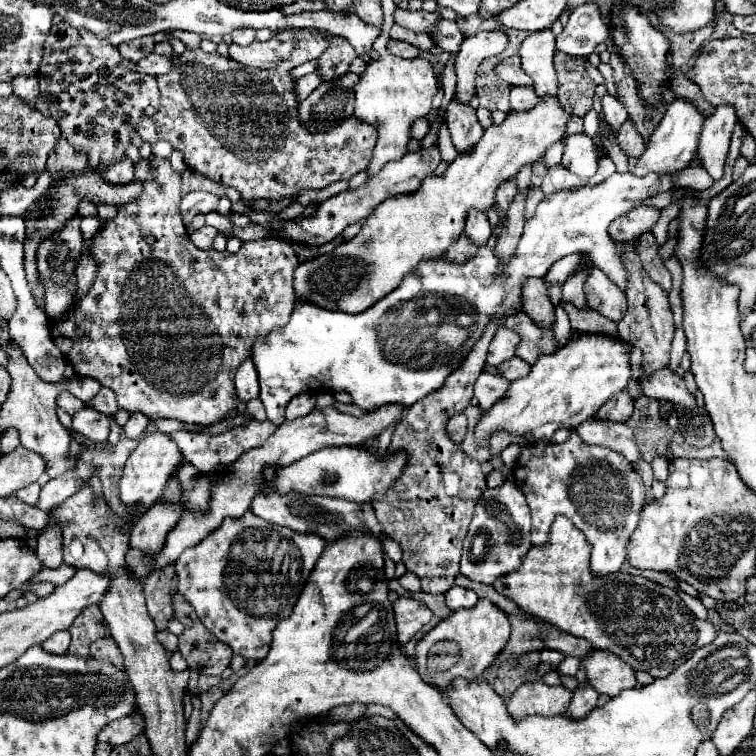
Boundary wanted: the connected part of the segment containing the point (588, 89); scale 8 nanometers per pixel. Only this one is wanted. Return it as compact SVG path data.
M576 65L572 71L564 69L560 71L560 85L558 85L558 99L562 105L570 109L572 115L584 117L592 109L592 99L594 99L594 89L596 85L592 83L586 73Z

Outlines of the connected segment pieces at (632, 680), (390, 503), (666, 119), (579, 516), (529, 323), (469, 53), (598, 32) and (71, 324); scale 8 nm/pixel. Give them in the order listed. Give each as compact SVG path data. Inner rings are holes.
M594 649L580 659L580 667L586 671L588 683L598 693L616 697L620 691L636 687L636 677L630 665L626 665L618 655L610 651Z
M490 317L490 323L484 325L480 339L464 363L448 375L444 387L408 407L408 413L394 429L390 449L410 449L414 457L410 457L410 465L406 465L406 473L400 477L398 485L394 485L386 497L372 501L384 533L400 543L404 553L402 563L408 571L414 571L422 579L422 591L428 593L446 593L454 585L454 577L460 571L458 563L462 541L474 507L486 489L486 477L480 463L450 441L446 435L446 421L470 405L474 381L484 369L488 345L498 327L498 317Z
M676 97L668 105L668 109L666 109L662 121L658 123L658 127L654 129L654 133L650 135L646 151L638 159L632 173L636 173L636 175L646 175L650 171L674 173L674 169L682 169L682 165L688 165L696 157L696 149L698 149L704 121L706 121L706 115L700 111L700 107L694 101L684 99L684 97Z
M572 429L568 441L562 445L546 441L530 443L516 461L514 477L532 511L532 545L544 547L554 517L566 515L592 545L590 567L594 575L608 575L624 565L630 537L644 507L646 487L622 453L588 445L580 439L576 429ZM576 455L590 455L590 465L576 467Z
M516 311L502 321L504 327L514 329L520 335L520 343L516 345L516 355L522 357L526 363L534 363L542 353L554 353L560 345L554 337L554 329L536 325L526 311Z
M480 31L472 37L466 37L456 55L456 99L470 103L474 95L474 75L482 59L500 55L508 45L508 35L504 31Z
M590 1L574 9L566 27L556 37L556 49L572 57L588 57L598 43L608 39L608 25L602 19L598 3Z
M156 155L150 157L154 165L154 177L144 183L144 193L138 197L138 201L132 201L130 205L124 205L118 209L118 215L114 221L106 221L100 231L94 237L92 255L96 257L100 271L96 275L94 285L90 287L88 295L76 303L76 311L70 311L58 323L52 327L52 337L62 349L64 357L74 365L76 373L82 377L98 379L104 387L110 387L116 393L118 405L130 413L140 411L148 415L150 419L156 417L172 417L184 423L200 423L200 425L212 425L216 421L222 421L230 411L236 411L240 407L240 399L236 395L234 387L234 373L246 361L252 357L252 345L258 337L266 337L276 325L286 325L290 319L290 309L294 307L294 271L298 267L298 259L294 249L282 241L282 239L260 239L260 241L248 241L242 243L238 253L228 251L214 251L214 249L198 249L188 237L188 231L180 219L180 175L172 169L168 159L160 159Z

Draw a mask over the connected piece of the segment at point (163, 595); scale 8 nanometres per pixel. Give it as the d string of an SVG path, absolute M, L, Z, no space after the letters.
M174 563L168 567L162 567L158 571L152 571L150 577L142 581L144 593L146 593L146 605L148 611L158 627L158 631L166 629L168 621L172 619L172 607L170 607L170 579L174 575Z

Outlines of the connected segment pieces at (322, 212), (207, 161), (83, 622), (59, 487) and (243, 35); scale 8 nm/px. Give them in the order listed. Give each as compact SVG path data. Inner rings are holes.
M434 145L434 147L420 147L418 151L410 151L406 153L402 159L398 161L390 161L382 167L382 171L370 179L368 183L364 183L362 187L358 187L356 191L348 189L348 191L342 191L326 201L320 203L318 207L318 213L304 219L302 223L286 223L282 229L278 229L278 237L282 239L290 239L290 241L298 241L298 243L306 243L306 245L322 245L322 243L328 243L332 241L334 237L338 237L348 225L352 223L364 223L366 217L388 197L392 195L398 195L398 193L412 193L414 189L418 189L420 181L428 175L432 175L436 171L440 163L440 149Z
M302 29L298 33L298 47L294 49L290 61L286 61L286 65L278 65L278 69L268 71L238 65L238 61L220 57L218 53L188 49L174 59L174 69L170 73L156 77L160 89L160 111L150 119L142 119L136 131L150 145L168 141L184 155L186 165L194 173L206 175L220 185L234 187L246 201L260 197L280 199L302 189L322 189L334 181L350 179L368 167L372 149L376 145L376 129L358 121L356 117L348 117L340 127L314 135L308 133L296 117L298 101L292 93L294 81L290 79L290 69L304 61L318 59L326 45L328 41L324 35L314 37L308 29Z
M88 605L78 615L78 619L72 623L70 633L72 633L72 643L70 643L66 653L86 659L90 643L104 637L104 617L102 617L100 607L98 605Z
M78 463L78 473L70 473L70 477L58 477L58 479L50 479L42 491L40 491L40 499L36 503L38 509L50 513L50 509L58 507L66 497L74 495L78 491L78 481L86 481L90 475L94 473L92 465L86 463Z
M238 29L232 33L232 39L234 39L234 43L246 47L254 41L254 29Z

